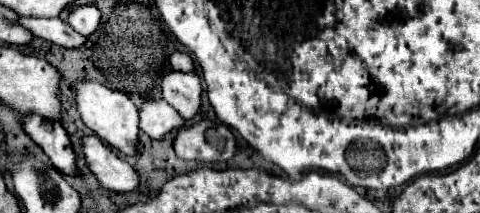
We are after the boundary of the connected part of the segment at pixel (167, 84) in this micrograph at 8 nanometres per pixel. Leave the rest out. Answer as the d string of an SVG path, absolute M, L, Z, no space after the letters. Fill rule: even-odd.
M170 71L162 79L162 97L184 117L192 119L200 109L202 83L196 73Z

